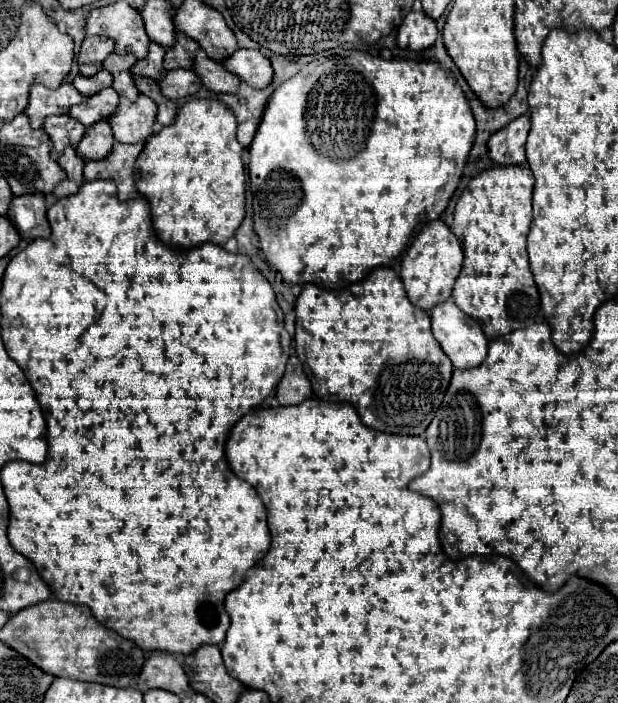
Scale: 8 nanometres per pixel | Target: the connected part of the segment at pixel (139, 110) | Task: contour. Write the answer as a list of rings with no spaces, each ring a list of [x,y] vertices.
[[[139,95],[135,101],[121,97],[119,107],[115,109],[115,113],[107,117],[107,121],[117,141],[135,143],[151,135],[151,125],[155,123],[155,115],[157,115],[157,105],[149,97]]]

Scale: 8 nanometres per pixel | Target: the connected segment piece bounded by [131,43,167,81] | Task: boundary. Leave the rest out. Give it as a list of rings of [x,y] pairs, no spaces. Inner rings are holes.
[[[157,43],[149,45],[149,55],[145,59],[139,59],[133,67],[131,67],[131,75],[135,77],[149,77],[155,81],[161,81],[161,77],[165,77],[165,67],[163,67],[163,55],[165,49]]]

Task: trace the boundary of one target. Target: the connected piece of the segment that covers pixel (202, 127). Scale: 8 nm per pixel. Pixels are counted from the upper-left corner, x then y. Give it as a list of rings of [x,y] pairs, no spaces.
[[[193,99],[193,101],[187,101],[179,111],[177,111],[177,117],[171,125],[163,127],[159,133],[151,135],[147,141],[145,141],[145,149],[141,151],[141,157],[137,159],[137,169],[139,169],[139,179],[137,179],[137,189],[139,193],[149,201],[151,205],[151,215],[153,215],[153,225],[155,225],[155,231],[157,235],[161,237],[161,241],[165,241],[167,245],[173,245],[173,247],[197,247],[201,243],[217,243],[217,245],[225,245],[225,241],[229,237],[235,235],[237,227],[241,225],[243,217],[245,217],[245,165],[243,165],[243,159],[241,159],[241,153],[243,153],[243,147],[239,145],[237,141],[237,121],[235,121],[235,115],[233,111],[219,99]]]

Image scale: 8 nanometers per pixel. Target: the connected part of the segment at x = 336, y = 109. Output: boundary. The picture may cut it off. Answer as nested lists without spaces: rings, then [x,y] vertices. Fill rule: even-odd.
[[[355,51],[351,57],[317,57],[305,65],[297,75],[281,83],[271,95],[263,119],[257,127],[255,139],[249,147],[249,183],[253,189],[253,225],[259,237],[259,247],[267,257],[267,263],[283,275],[287,283],[317,283],[327,289],[337,289],[361,281],[371,269],[387,265],[391,259],[399,257],[417,227],[427,221],[439,219],[449,199],[453,197],[467,155],[475,141],[475,119],[469,101],[459,87],[459,83],[437,63],[437,61],[415,61],[415,59],[383,59],[373,57],[365,51]]]

